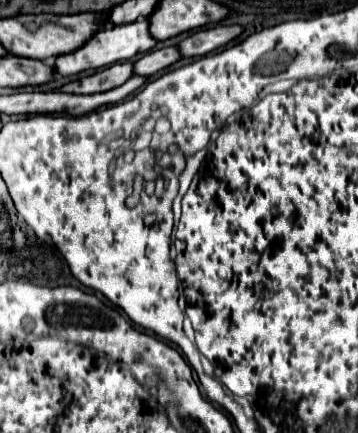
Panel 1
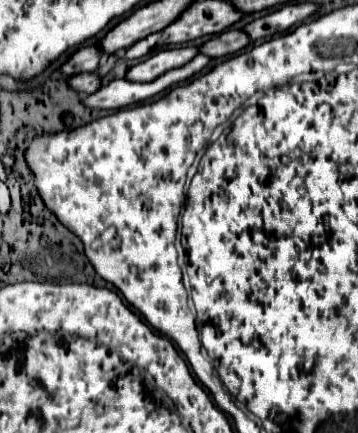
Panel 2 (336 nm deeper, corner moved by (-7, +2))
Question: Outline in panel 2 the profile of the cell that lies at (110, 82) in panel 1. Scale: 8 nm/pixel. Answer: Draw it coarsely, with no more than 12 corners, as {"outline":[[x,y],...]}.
{"outline":[[195,46],[153,54],[127,72],[127,80],[151,82],[199,54]]}

